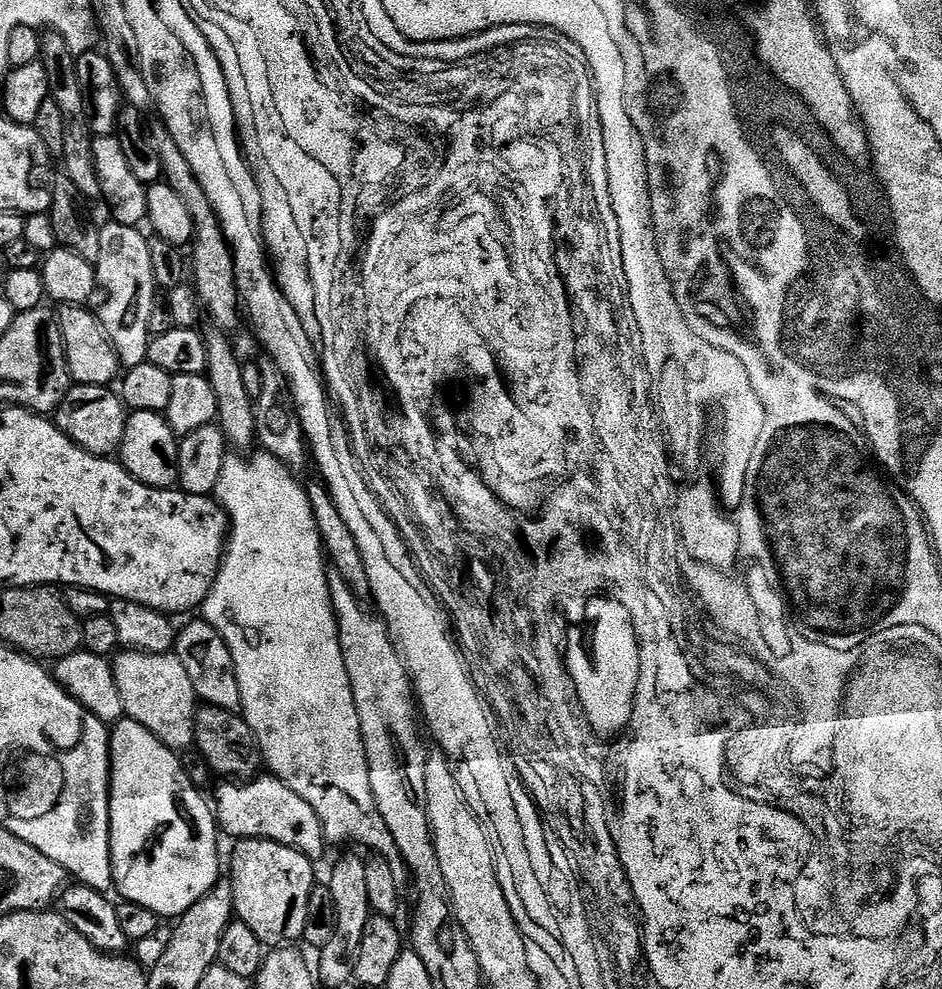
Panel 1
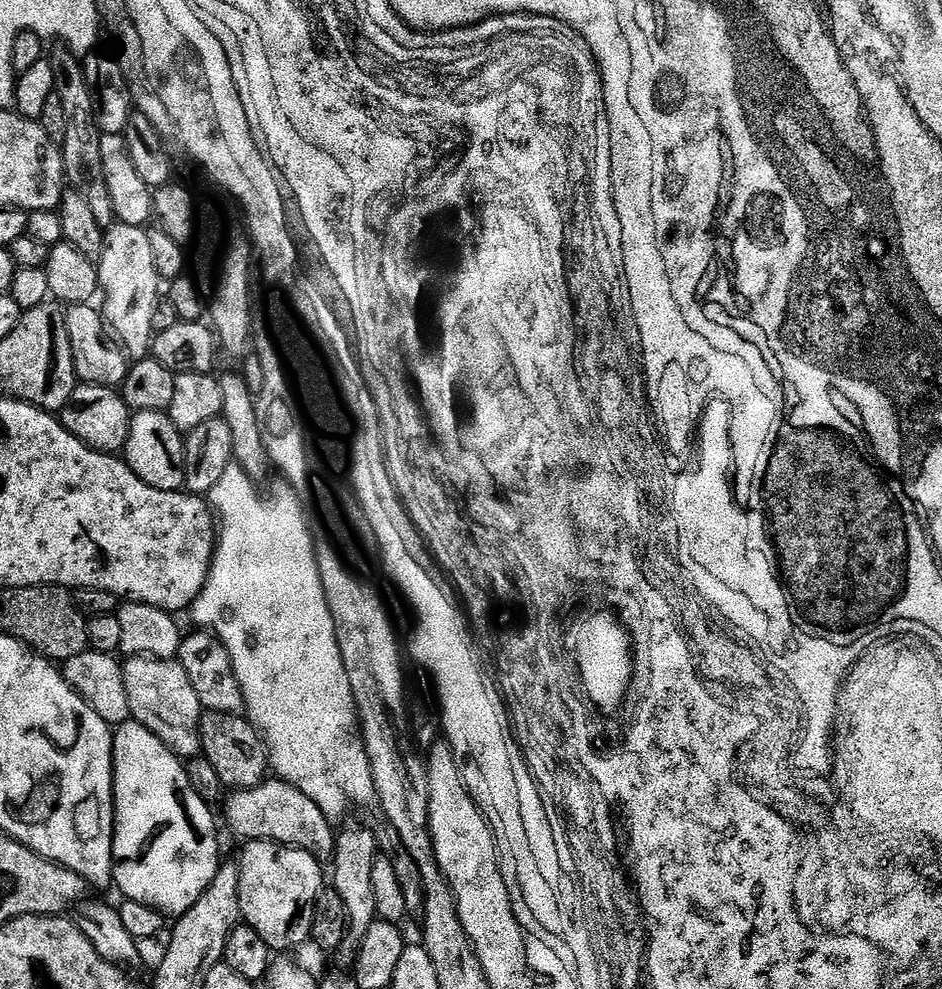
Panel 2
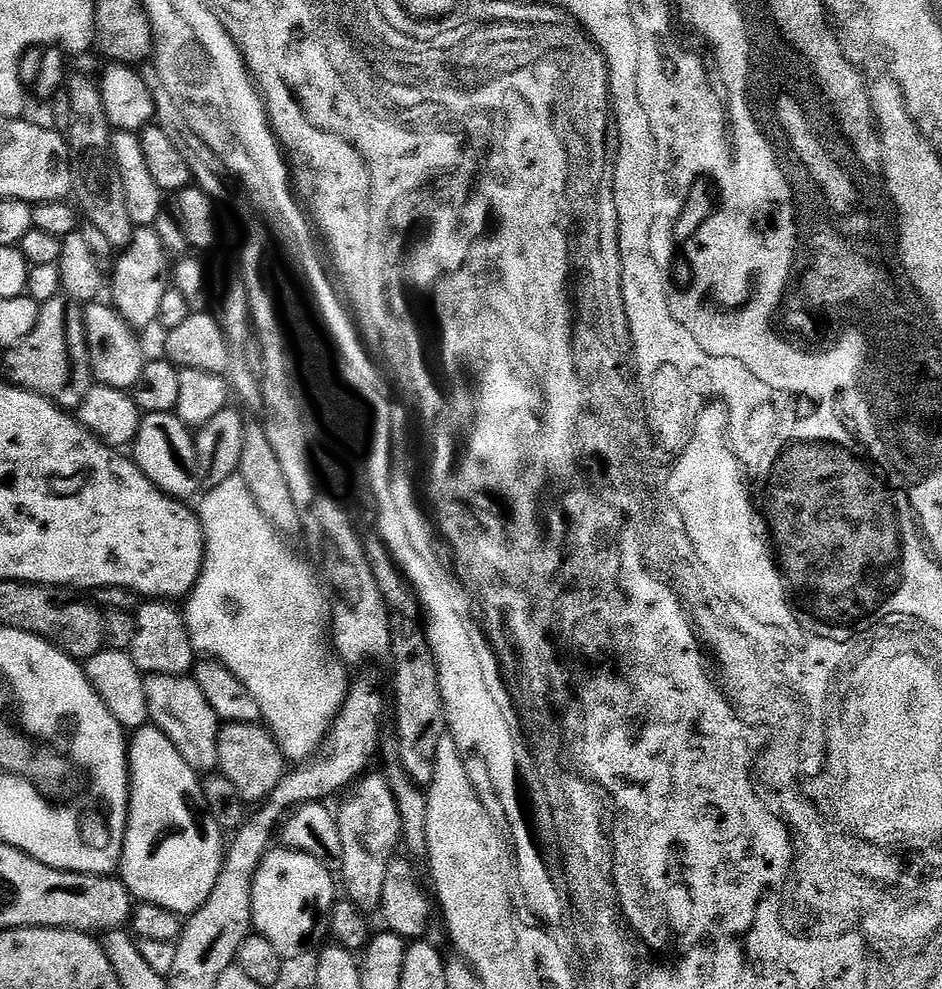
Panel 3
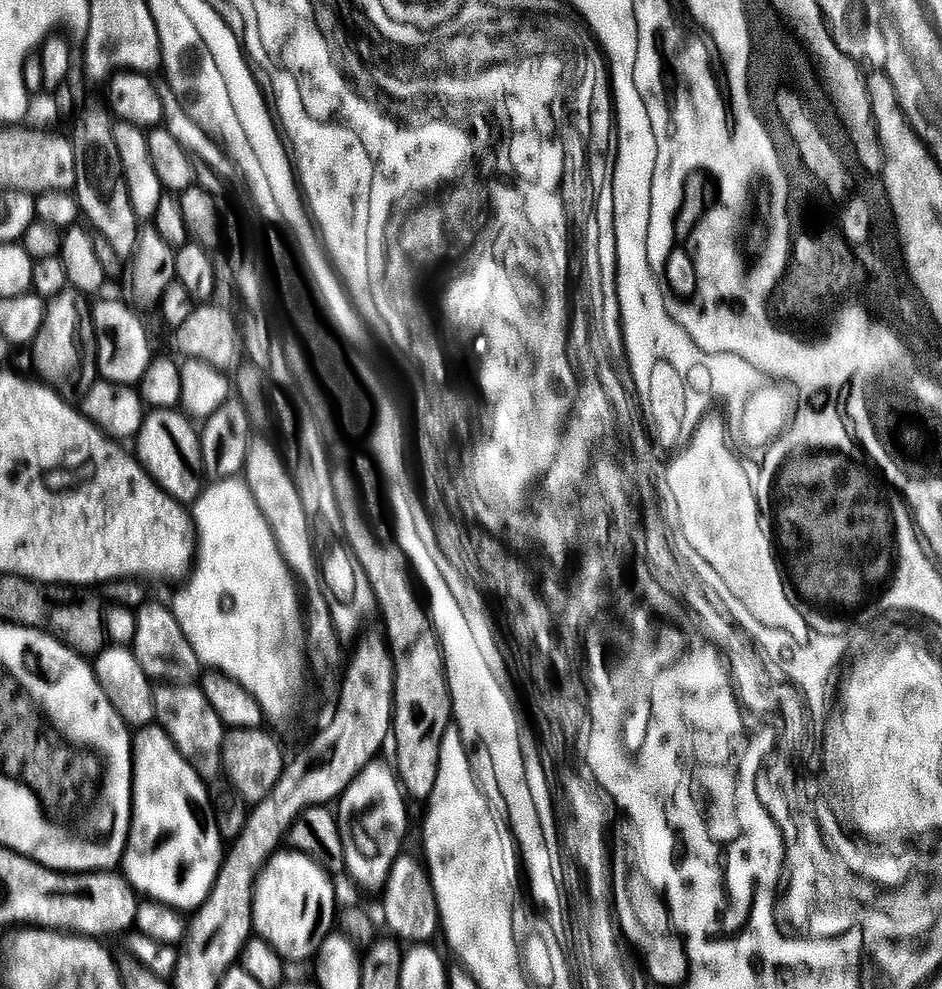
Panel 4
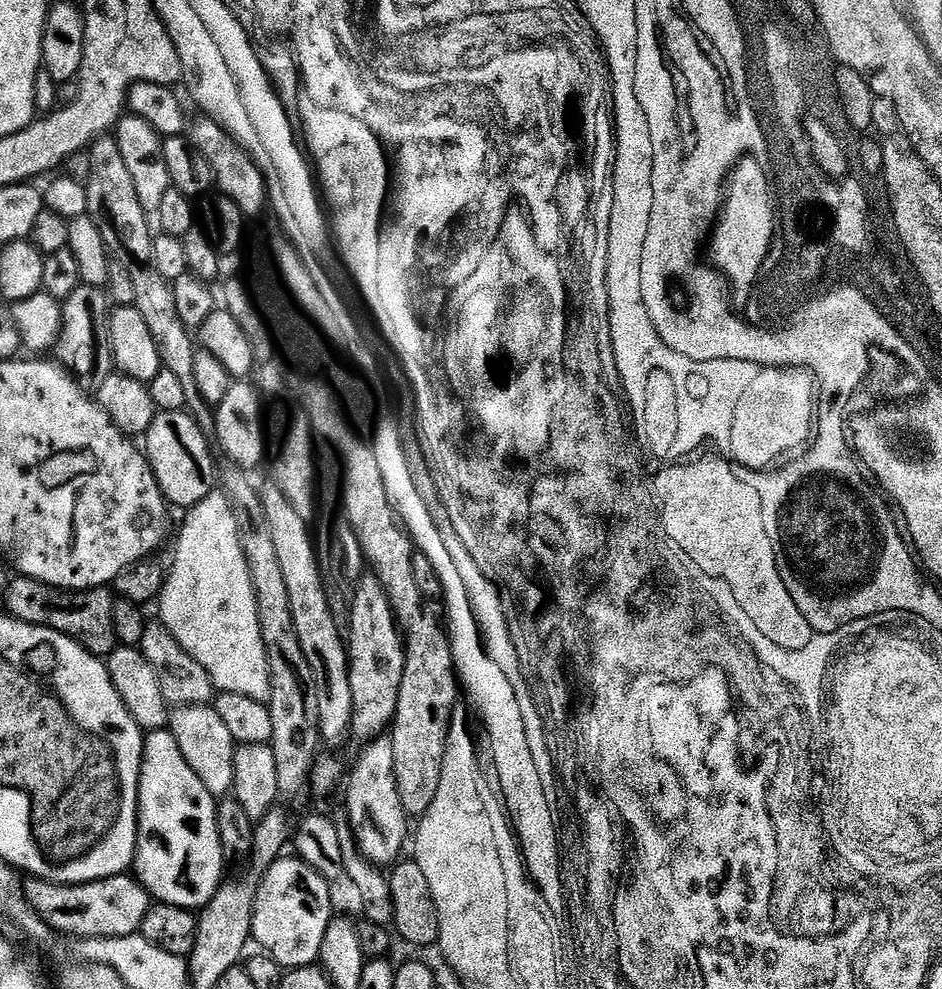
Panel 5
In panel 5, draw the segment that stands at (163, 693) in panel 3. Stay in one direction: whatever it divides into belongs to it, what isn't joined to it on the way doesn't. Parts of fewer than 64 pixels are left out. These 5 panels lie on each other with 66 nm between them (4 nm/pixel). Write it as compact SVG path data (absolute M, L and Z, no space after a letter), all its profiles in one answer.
M207 704L173 707L168 728L178 742L178 750L182 750L182 758L186 758L190 770L198 774L202 786L206 786L214 797L227 797L234 786L234 758L238 745L230 730L226 730L222 718L218 718L215 707Z

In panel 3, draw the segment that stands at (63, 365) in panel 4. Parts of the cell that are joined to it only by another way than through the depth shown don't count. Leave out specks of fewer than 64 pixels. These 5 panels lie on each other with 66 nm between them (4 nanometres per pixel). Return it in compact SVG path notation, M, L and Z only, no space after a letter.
M63 295L50 298L50 302L40 305L40 317L34 330L30 330L30 334L25 340L18 342L18 346L7 349L3 353L4 368L8 371L7 379L16 387L47 397L57 408L76 410L80 406L76 401L76 382L82 378L82 373L76 369L76 363L81 357L68 349L68 307L70 307L69 301Z

